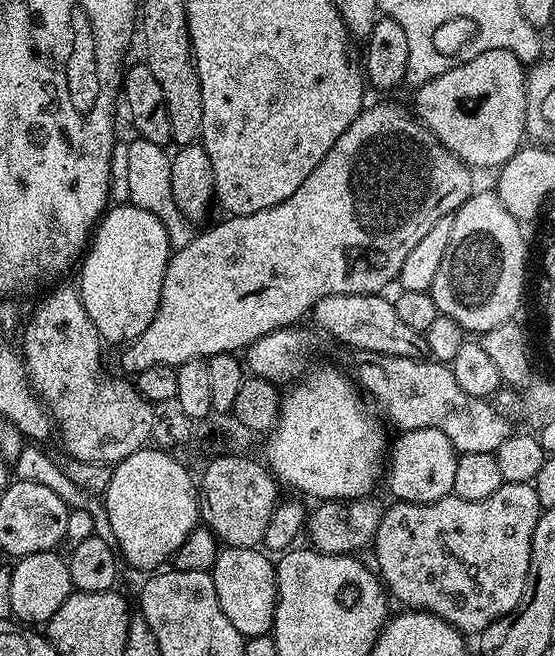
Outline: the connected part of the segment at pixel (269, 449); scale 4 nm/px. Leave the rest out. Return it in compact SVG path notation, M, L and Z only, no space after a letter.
M311 368L287 389L289 392L285 391L280 397L280 414L265 439L268 440L264 444L263 456L266 467L284 488L301 492L296 493L301 497L313 496L316 502L371 497L372 487L379 480L381 483L386 468L386 453L390 448L390 436L384 433L385 425L368 413L369 405L349 373L347 376L336 368Z

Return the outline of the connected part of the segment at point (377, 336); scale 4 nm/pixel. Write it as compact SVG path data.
M334 294L330 298L322 298L313 305L312 319L322 331L333 336L340 344L348 348L360 348L361 353L381 352L383 356L398 358L414 358L423 360L428 356L428 347L423 332L410 330L394 314L392 300L384 294Z

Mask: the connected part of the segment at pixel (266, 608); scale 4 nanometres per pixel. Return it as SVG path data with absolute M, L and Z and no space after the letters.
M224 546L221 547L211 570L214 590L218 590L218 606L222 606L222 614L230 618L234 630L238 630L238 634L242 634L245 638L267 636L272 631L276 609L276 565L267 558L269 559L259 547Z

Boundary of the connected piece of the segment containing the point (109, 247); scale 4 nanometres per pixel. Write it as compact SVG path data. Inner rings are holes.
M123 202L117 208L109 207L100 217L78 264L78 289L86 312L100 331L101 341L120 346L136 340L150 326L158 310L168 257L173 251L166 226L148 210Z

